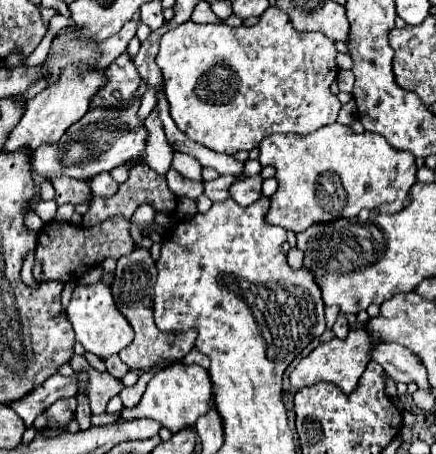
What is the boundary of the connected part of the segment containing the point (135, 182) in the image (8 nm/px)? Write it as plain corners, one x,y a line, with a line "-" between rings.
136,165
136,167
132,167
128,181
124,181
124,183
120,185
118,195
114,195
114,197
110,197
110,199
102,199
102,197
94,196
87,213
82,217
82,225
84,227
91,227
96,223
108,219
110,215
122,215
122,217
130,219
132,213
136,211
136,207
138,207
138,205
144,205
144,203
152,205
156,211
160,211
160,213
164,213
164,215
172,215
174,209
176,209
176,197
174,197
174,193
168,189
166,177
158,175
158,173
156,173
154,169
150,169
148,165

